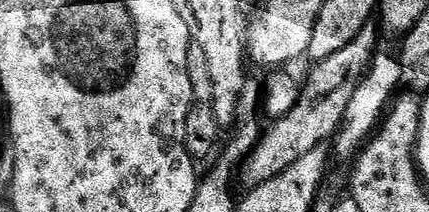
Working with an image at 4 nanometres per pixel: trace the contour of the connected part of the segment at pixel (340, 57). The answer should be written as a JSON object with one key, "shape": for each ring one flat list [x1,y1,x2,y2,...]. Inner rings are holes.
{"shape":[[368,23,357,31,353,43,329,55,329,59,314,62,315,70,308,75,307,85,305,81,300,88,297,103,285,116,272,120,271,126,262,130,254,151,243,160,241,174,248,190,256,189,261,183,269,183,269,179,277,179,277,175,281,175,285,167,293,167,301,155,309,155,309,151,318,145,327,145,334,138,343,126,345,110,349,108,349,99,353,99,353,91,357,91,359,80,371,68,371,62,380,48,379,33,378,24]]}

